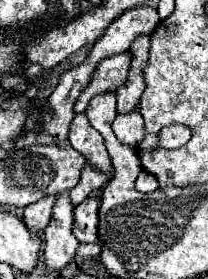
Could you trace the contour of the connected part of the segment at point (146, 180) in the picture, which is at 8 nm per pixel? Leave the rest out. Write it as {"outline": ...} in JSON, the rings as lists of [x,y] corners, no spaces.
{"outline":[[[140,172],[136,178],[136,190],[138,192],[154,192],[154,190],[158,190],[158,180],[148,172]]]}

